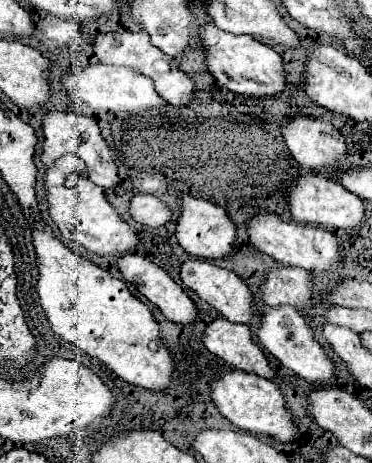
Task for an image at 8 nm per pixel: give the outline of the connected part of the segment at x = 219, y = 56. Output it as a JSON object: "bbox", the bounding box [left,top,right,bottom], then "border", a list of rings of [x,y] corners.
{"bbox":[199,23,285,95],"border":[[[207,23],[199,29],[199,41],[203,47],[207,71],[223,83],[229,91],[241,93],[241,95],[279,95],[285,91],[285,73],[283,73],[283,59],[279,53],[269,49],[267,45],[255,41],[249,35],[233,35],[227,33],[215,23]]]}

